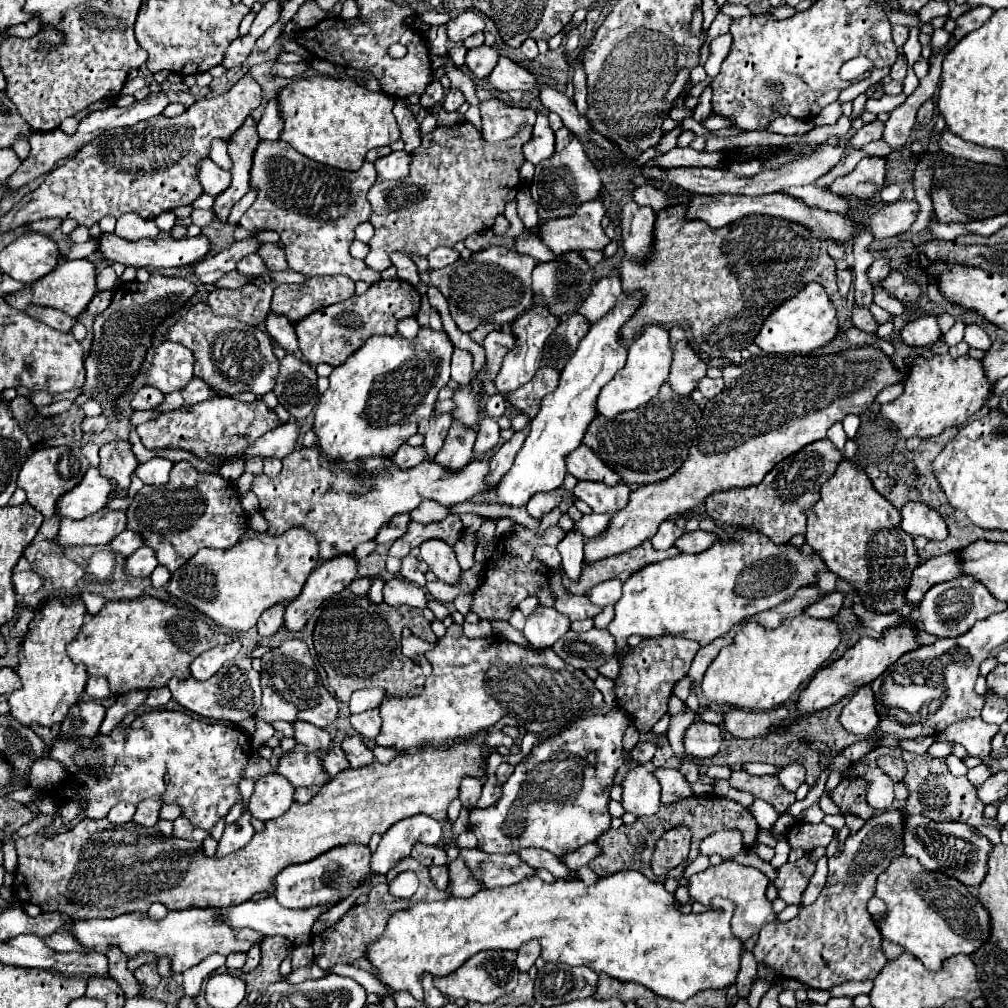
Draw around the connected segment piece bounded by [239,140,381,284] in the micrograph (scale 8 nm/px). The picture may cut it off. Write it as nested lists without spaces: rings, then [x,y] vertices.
[[[277,140],[275,144],[261,142],[255,150],[253,168],[251,168],[251,186],[259,188],[259,196],[255,204],[245,212],[245,216],[239,220],[245,228],[273,228],[279,232],[281,242],[285,246],[287,262],[293,270],[305,274],[307,278],[319,276],[319,274],[345,274],[351,280],[363,280],[367,284],[373,284],[381,280],[379,272],[369,272],[363,260],[355,260],[349,254],[349,244],[355,240],[355,226],[361,222],[367,222],[371,216],[371,206],[367,200],[369,188],[375,184],[377,172],[371,162],[365,162],[359,170],[337,170],[331,166],[323,166],[319,162],[309,160],[307,156],[293,150],[283,140]]]

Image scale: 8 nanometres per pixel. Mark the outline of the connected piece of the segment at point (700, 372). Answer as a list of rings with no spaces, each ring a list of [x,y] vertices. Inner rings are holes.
[[[673,326],[671,330],[671,346],[675,348],[675,358],[671,364],[669,384],[679,394],[691,394],[697,380],[701,380],[707,372],[705,362],[695,354],[695,350],[687,344],[685,330]]]

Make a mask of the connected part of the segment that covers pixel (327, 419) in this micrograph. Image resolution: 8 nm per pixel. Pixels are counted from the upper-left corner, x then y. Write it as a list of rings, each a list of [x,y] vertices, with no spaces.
[[[429,326],[419,328],[417,338],[405,340],[399,334],[395,336],[371,336],[365,344],[349,356],[341,366],[333,368],[329,376],[329,390],[321,396],[317,412],[315,412],[315,432],[319,436],[317,448],[327,458],[341,458],[345,462],[369,456],[393,456],[401,444],[407,442],[409,436],[417,432],[417,424],[423,418],[429,418],[437,394],[451,380],[449,366],[453,356],[453,342],[447,332],[433,330]]]

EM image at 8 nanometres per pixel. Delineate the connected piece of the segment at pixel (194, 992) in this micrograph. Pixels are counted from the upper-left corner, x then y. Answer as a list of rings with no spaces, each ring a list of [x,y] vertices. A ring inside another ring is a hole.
[[[211,956],[203,964],[197,964],[195,968],[189,968],[183,974],[183,980],[185,980],[185,996],[189,996],[189,998],[199,996],[203,982],[221,966],[221,962],[223,962],[221,956]]]

